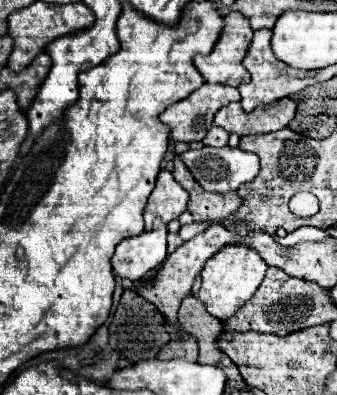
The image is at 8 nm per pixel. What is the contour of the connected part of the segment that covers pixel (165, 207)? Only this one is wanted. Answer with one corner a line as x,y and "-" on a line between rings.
162,170
156,180
156,188
152,190
146,210
144,210
144,220
150,216
160,216
166,224
170,220
176,220
188,204
188,192
174,180
172,172

